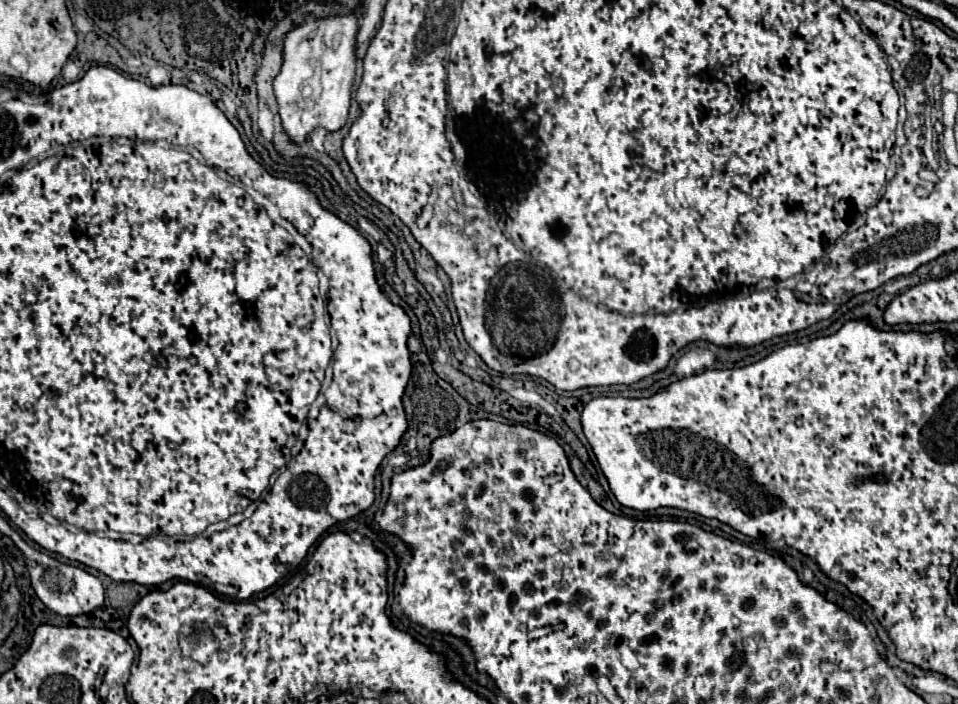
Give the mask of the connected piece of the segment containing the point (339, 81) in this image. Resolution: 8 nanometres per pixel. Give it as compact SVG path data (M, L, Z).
M306 16L306 24L286 34L284 66L274 80L274 92L280 104L282 126L294 142L302 144L306 140L306 134L318 126L326 128L328 132L334 132L344 126L348 108L350 108L350 86L354 80L354 68L356 68L356 58L354 58L356 32L358 32L356 16L340 16L340 18L326 18L326 20L314 20L312 16Z

